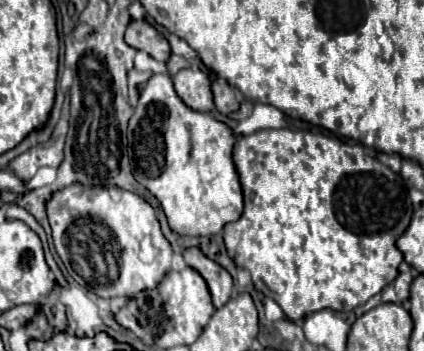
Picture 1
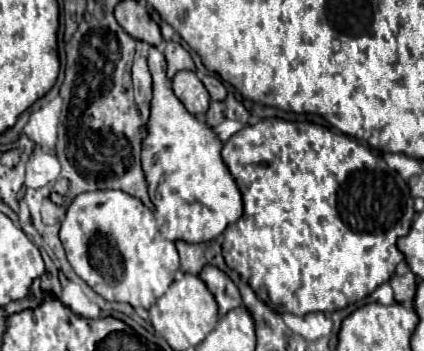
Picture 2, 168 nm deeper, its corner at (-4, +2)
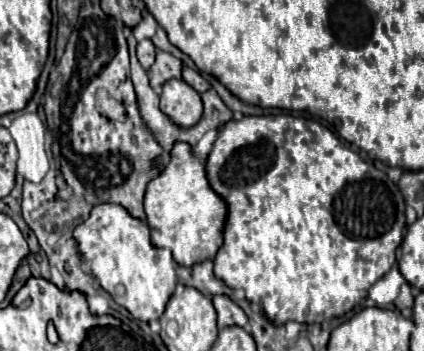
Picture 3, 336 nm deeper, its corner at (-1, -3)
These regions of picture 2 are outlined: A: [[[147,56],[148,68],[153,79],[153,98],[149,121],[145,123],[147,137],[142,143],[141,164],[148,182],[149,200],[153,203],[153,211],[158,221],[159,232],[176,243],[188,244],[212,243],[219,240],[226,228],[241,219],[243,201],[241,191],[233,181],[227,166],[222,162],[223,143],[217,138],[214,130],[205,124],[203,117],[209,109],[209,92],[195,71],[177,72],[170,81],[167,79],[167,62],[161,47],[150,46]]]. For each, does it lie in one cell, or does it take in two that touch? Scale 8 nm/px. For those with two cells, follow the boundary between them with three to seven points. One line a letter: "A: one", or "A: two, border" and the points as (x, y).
A: two, border (170, 81), (172, 93), (178, 101), (188, 111), (202, 119)

